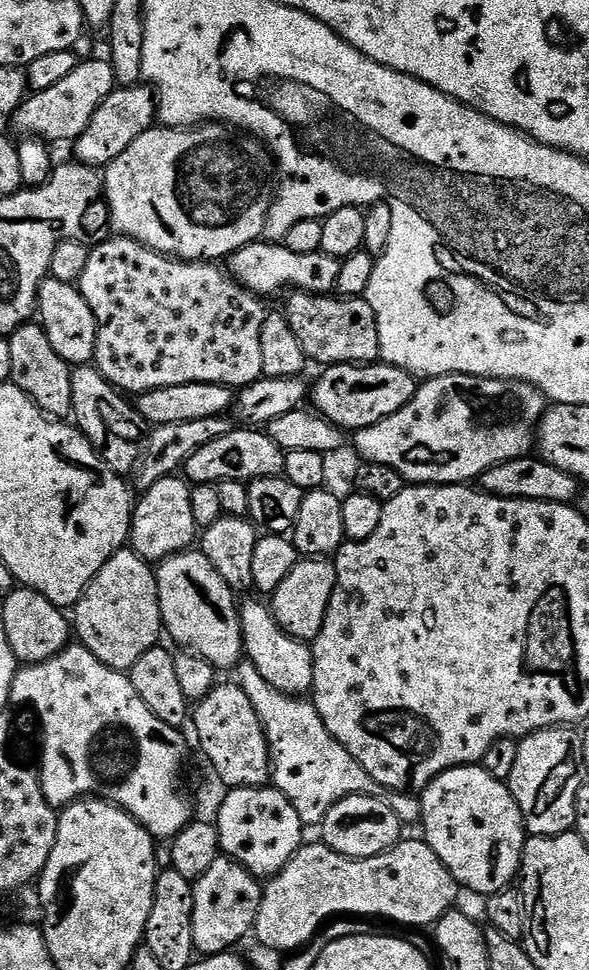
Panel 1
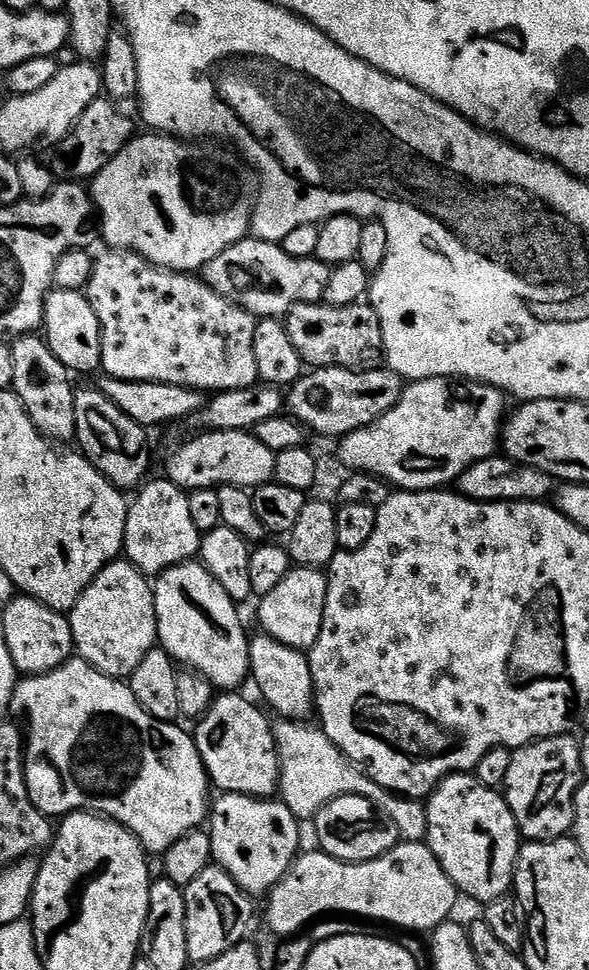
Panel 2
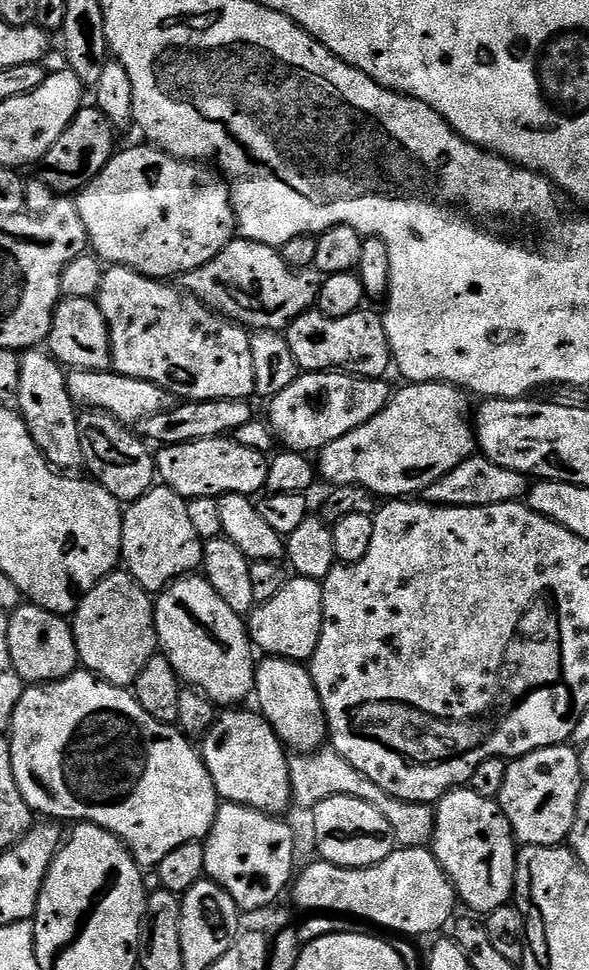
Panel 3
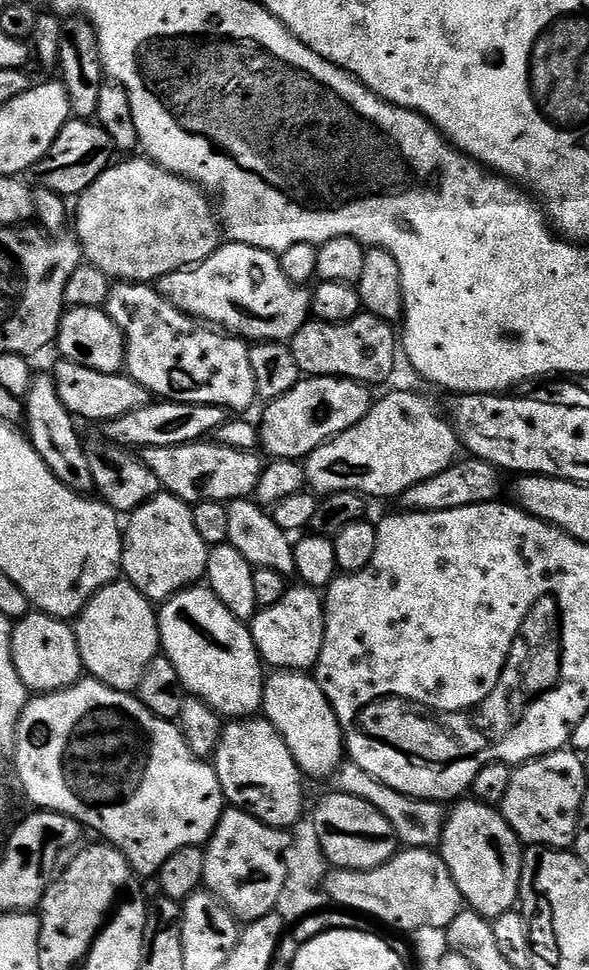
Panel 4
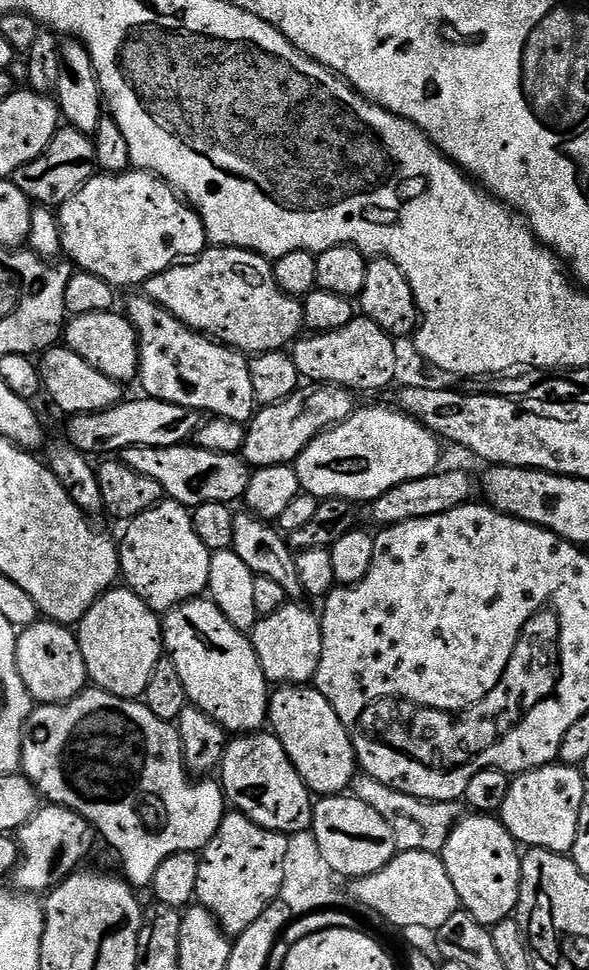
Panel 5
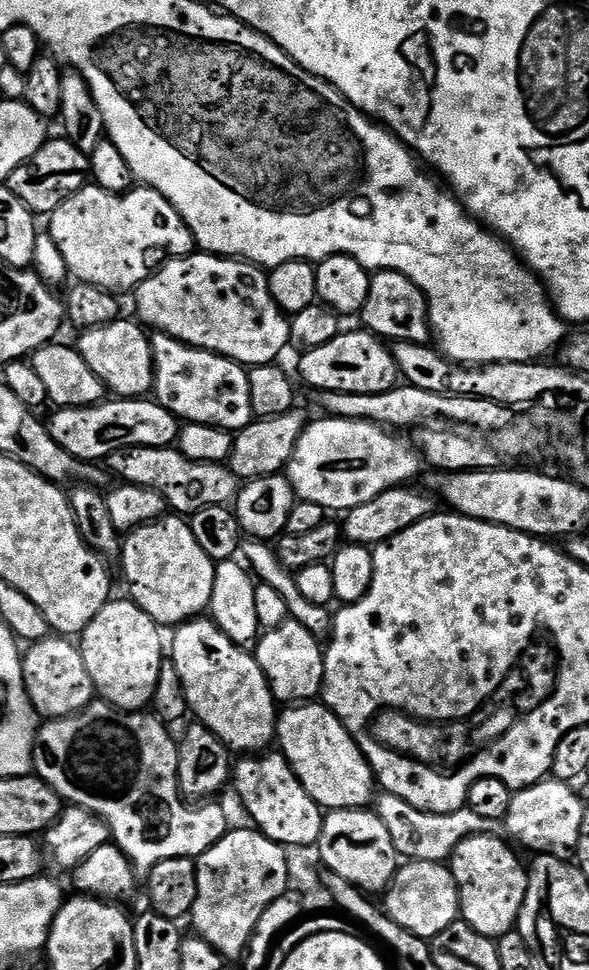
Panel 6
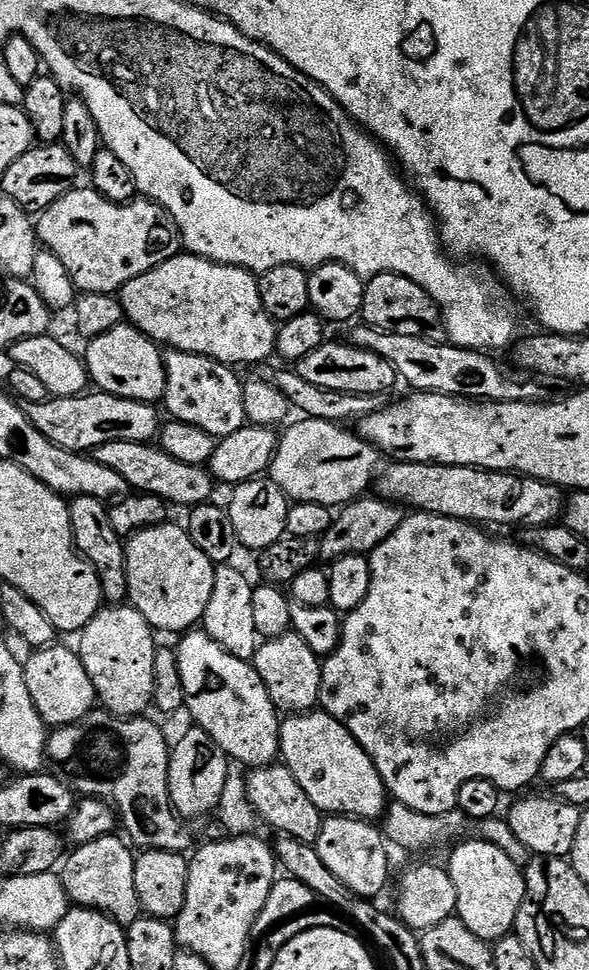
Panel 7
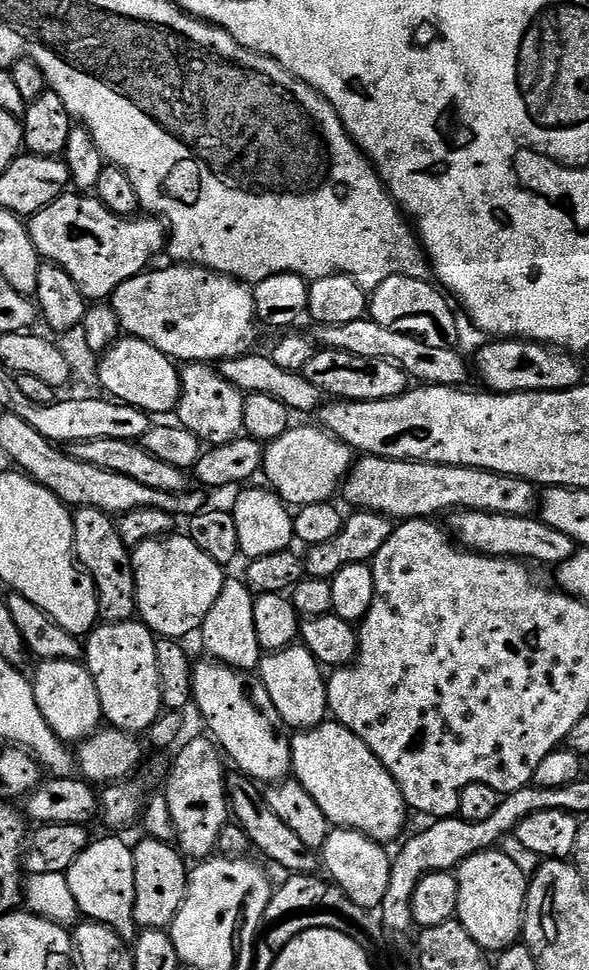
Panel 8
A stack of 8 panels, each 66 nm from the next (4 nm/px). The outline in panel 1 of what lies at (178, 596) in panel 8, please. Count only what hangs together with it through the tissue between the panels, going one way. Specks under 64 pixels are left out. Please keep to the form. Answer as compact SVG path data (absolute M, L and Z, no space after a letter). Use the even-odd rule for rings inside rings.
M179 475L167 476L154 482L154 486L143 489L141 496L144 497L135 501L132 510L131 551L149 562L159 562L189 551L198 540L198 529L190 507L191 493L189 481Z

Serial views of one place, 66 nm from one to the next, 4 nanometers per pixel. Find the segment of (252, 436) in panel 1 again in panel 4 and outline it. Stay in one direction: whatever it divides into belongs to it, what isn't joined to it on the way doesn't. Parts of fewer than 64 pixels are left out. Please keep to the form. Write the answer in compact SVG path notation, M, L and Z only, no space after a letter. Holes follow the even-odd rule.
M197 442L195 444L179 444L178 446L154 446L145 448L142 459L154 474L158 474L158 482L161 489L184 500L190 506L202 502L218 502L219 504L243 500L251 497L258 486L258 478L262 478L265 461L256 457L255 451L243 452L242 450L230 450L230 446L222 446L215 442Z

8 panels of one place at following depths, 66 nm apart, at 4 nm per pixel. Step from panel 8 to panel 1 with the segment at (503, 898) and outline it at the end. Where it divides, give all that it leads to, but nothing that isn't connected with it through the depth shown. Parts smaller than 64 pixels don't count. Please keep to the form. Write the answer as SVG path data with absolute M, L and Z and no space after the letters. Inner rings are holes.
M483 766L447 768L429 782L419 801L419 823L424 824L422 839L430 846L430 850L434 850L434 854L438 854L461 889L469 888L477 892L480 898L487 898L509 887L517 879L520 858L524 855L526 829L518 802L512 797L512 791L505 781L494 778Z

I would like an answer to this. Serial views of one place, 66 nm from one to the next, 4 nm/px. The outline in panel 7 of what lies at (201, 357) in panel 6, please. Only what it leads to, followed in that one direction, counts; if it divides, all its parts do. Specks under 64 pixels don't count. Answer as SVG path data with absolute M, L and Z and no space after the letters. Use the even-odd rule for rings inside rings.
M168 350L164 352L164 367L168 370L167 388L164 391L163 407L168 407L168 416L178 422L190 422L206 434L223 438L242 430L246 423L246 406L243 405L244 380L236 377L237 369L209 356Z

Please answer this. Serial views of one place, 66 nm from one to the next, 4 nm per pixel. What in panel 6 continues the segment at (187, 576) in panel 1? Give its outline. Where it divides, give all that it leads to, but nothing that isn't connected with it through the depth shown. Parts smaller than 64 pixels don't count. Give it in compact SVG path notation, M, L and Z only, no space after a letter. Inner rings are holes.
M208 618L185 620L173 632L176 633L172 644L170 640L170 658L178 670L178 678L182 678L189 713L233 753L256 754L267 749L267 744L271 745L276 739L278 702L272 697L266 674L262 674L262 666L258 666L255 655L247 647L234 643Z

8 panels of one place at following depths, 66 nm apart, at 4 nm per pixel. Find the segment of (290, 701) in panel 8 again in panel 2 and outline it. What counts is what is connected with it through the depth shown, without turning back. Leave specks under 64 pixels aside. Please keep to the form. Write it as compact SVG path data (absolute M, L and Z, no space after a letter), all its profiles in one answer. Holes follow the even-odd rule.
M293 567L291 572L270 590L270 594L259 597L256 608L256 616L260 619L259 631L270 639L276 640L284 647L298 648L301 650L310 650L314 642L318 642L318 634L322 634L322 618L326 610L326 590L328 589L327 575L318 568Z

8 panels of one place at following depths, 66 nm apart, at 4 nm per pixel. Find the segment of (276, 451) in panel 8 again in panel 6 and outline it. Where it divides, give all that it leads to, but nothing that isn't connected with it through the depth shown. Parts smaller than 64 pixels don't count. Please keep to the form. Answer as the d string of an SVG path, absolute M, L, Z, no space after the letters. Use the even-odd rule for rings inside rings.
M341 416L316 420L305 427L298 438L294 454L290 458L286 475L292 484L297 497L306 502L314 502L314 506L322 506L329 513L347 514L354 506L362 506L362 502L370 502L370 498L378 498L391 488L407 485L420 472L422 456L415 447L412 448L404 440L395 436L395 431L385 425L370 420L347 420Z

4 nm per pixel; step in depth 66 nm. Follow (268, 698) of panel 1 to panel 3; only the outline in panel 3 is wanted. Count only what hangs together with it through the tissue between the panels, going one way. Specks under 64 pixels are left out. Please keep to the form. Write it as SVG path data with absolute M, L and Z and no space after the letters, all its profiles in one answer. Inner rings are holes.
M317 750L315 752L305 752L296 754L289 759L290 782L292 783L292 799L297 805L301 804L305 810L311 810L317 804L321 804L326 798L331 796L353 796L362 798L362 802L370 802L382 814L386 814L386 822L396 835L396 842L402 848L423 848L431 845L432 832L435 828L435 811L427 804L412 804L408 800L399 800L386 790L374 786L370 778L366 778L346 758L342 758L335 750Z

